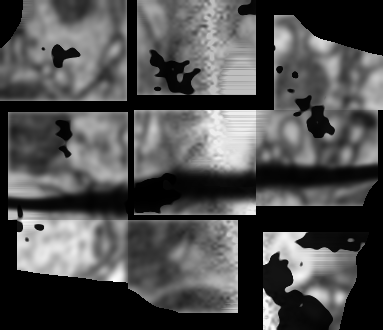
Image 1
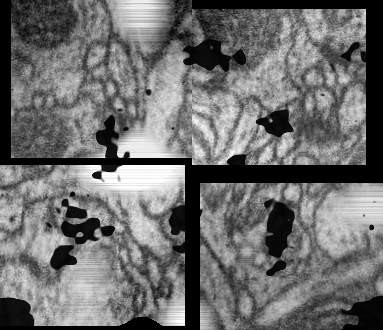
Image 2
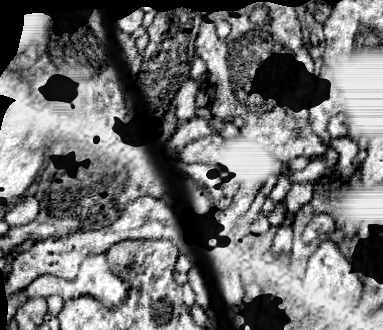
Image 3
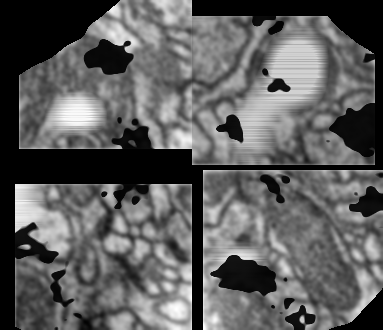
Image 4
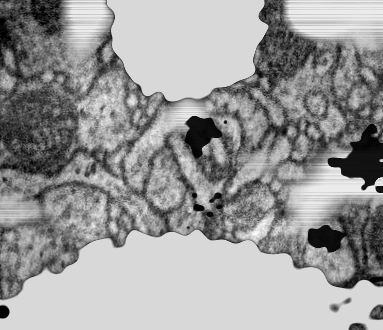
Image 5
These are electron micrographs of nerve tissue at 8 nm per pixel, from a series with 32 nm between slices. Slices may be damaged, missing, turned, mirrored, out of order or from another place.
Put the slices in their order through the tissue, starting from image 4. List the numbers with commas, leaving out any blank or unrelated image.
4, 1, 5, 3, 2

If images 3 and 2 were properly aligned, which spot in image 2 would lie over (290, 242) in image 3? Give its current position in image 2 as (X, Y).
(299, 193)

